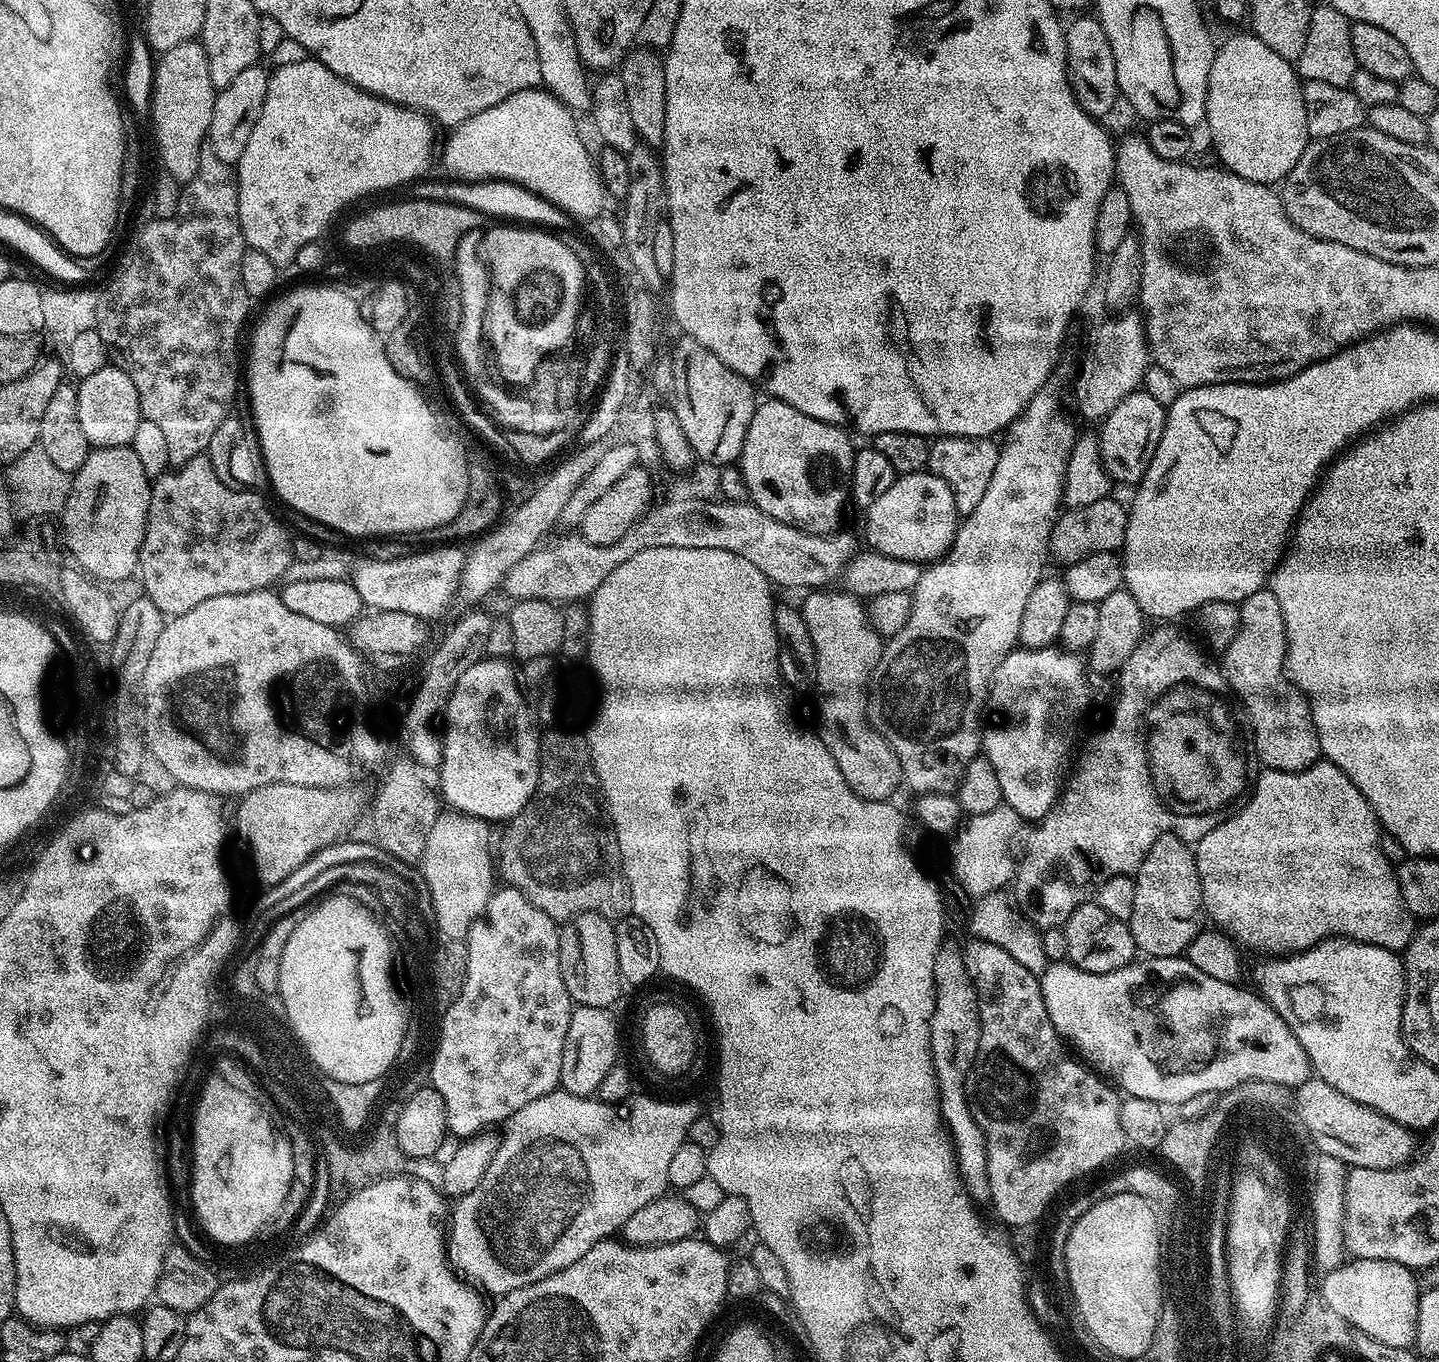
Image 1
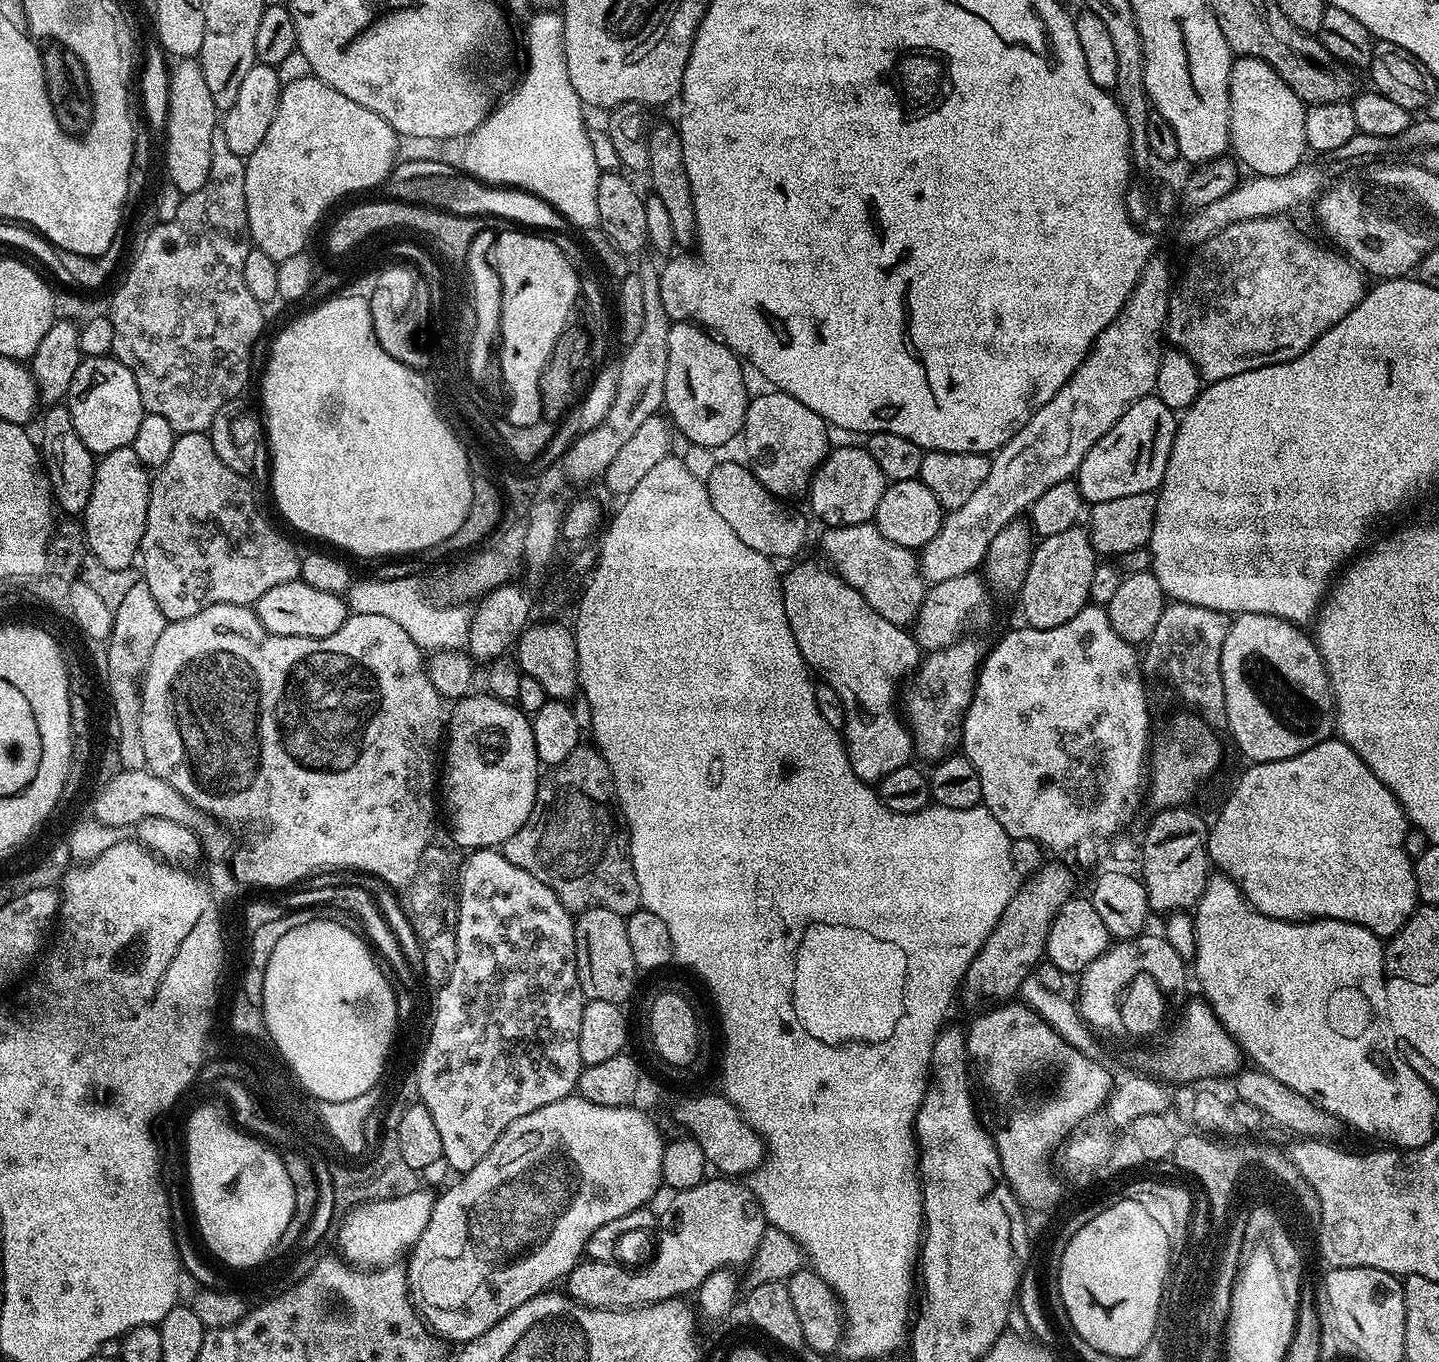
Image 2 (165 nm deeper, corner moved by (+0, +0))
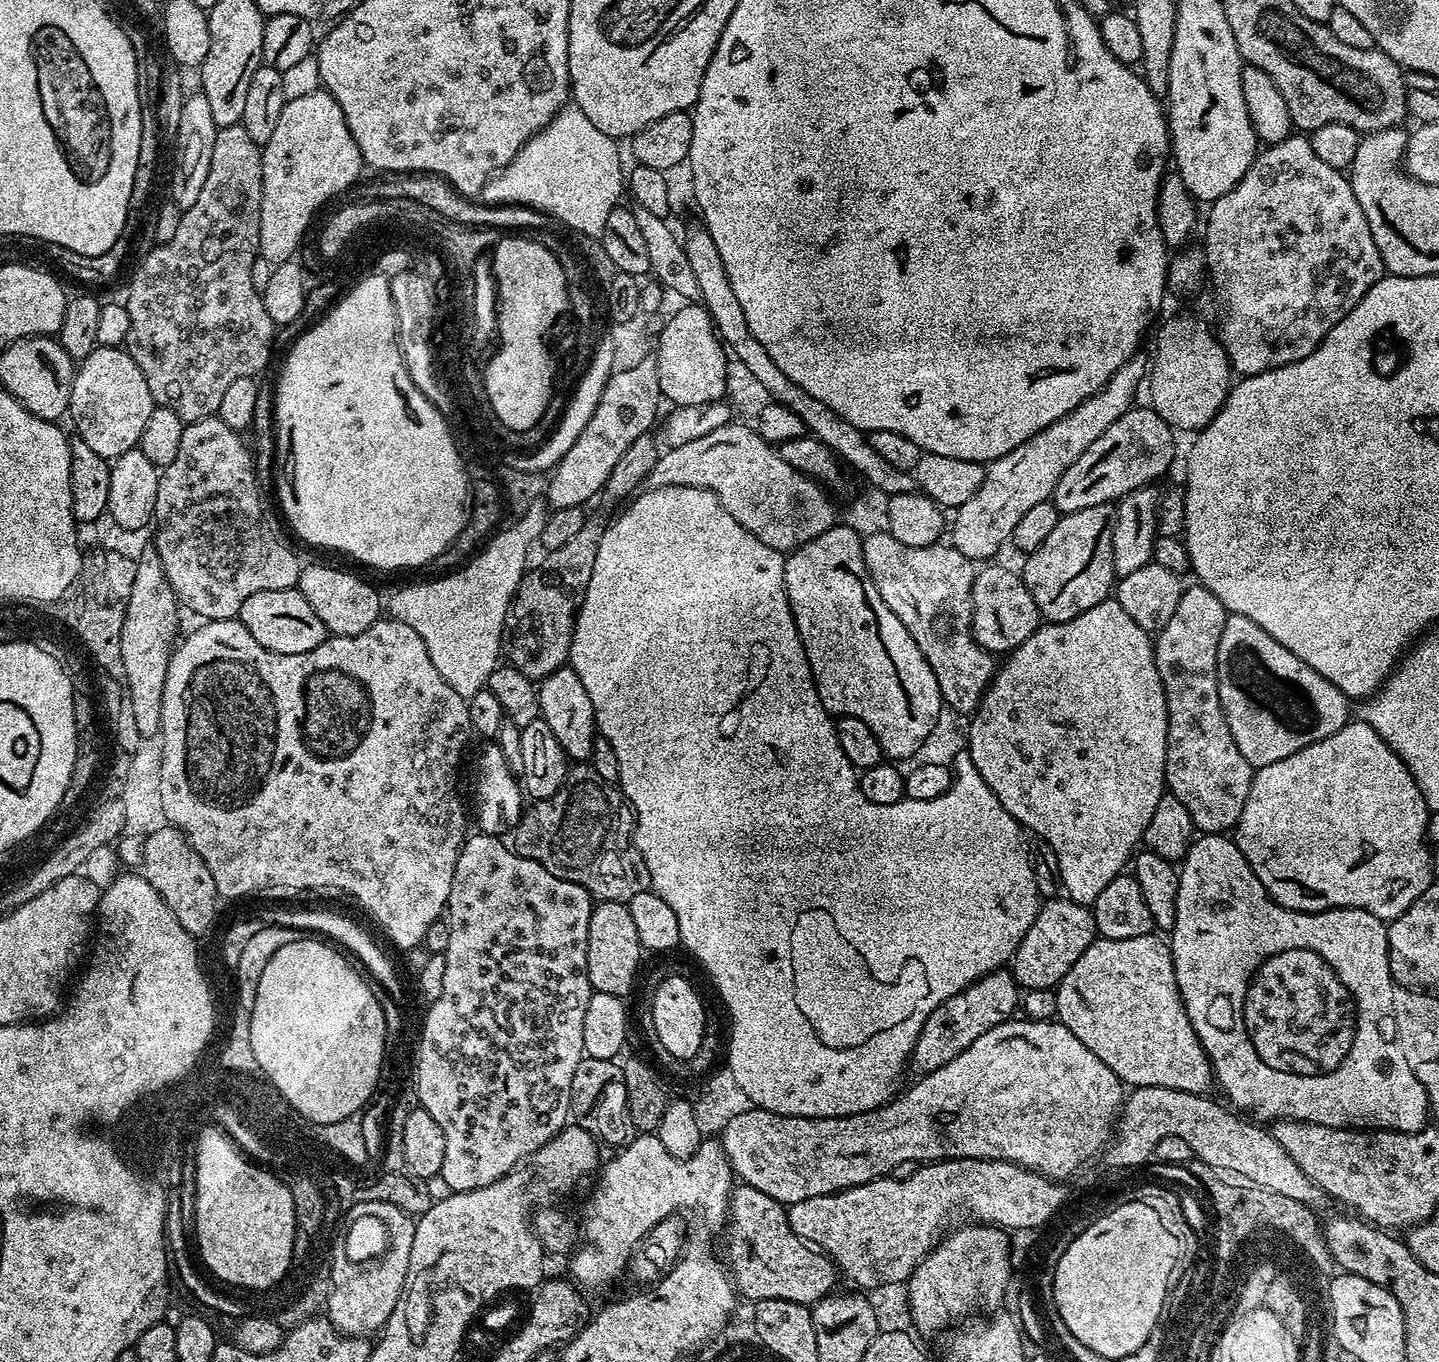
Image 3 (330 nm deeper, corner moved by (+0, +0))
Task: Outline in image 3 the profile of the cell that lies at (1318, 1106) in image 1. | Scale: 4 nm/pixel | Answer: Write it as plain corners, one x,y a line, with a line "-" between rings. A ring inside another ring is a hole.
1149,934
1138,938
1118,938
1117,940
1097,938
1093,940
1092,945
1086,950
1086,954
1082,954
1082,958
1078,958
1078,962
1074,962
1074,966
1070,966
1070,970
1066,970
1066,978
1062,978
1062,982
1056,985
1054,989
1056,993
1055,1019
1064,1024
1066,1030
1070,1030
1070,1034
1074,1034
1074,1038
1078,1038
1078,1042
1082,1042
1082,1046
1086,1046
1086,1050
1094,1050
1094,1054
1098,1054
1098,1058
1102,1058
1102,1062
1106,1062
1106,1066
1110,1066
1110,1070
1114,1070
1114,1074
1125,1086
1132,1088
1169,1088
1170,1090
1189,1092
1195,1096
1208,1094
1211,1093
1211,1088
1214,1088
1212,1064
1208,1060
1204,1048
1200,1045
1200,1039
1196,1037
1196,1031
1186,1014
1186,1006
1180,997
1169,941
1167,939
1159,940
1158,937
1160,936

